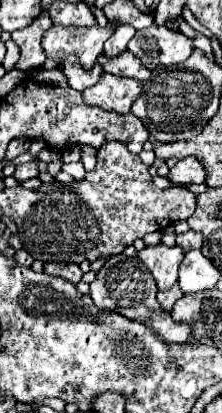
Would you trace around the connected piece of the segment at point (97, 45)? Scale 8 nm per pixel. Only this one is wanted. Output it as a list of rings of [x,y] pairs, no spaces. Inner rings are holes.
[[[107,24],[105,28],[51,28],[47,36],[43,36],[43,50],[47,58],[55,60],[59,68],[69,56],[79,58],[81,66],[85,70],[95,66],[95,60],[99,52],[103,52],[105,40],[113,32],[113,24]]]

